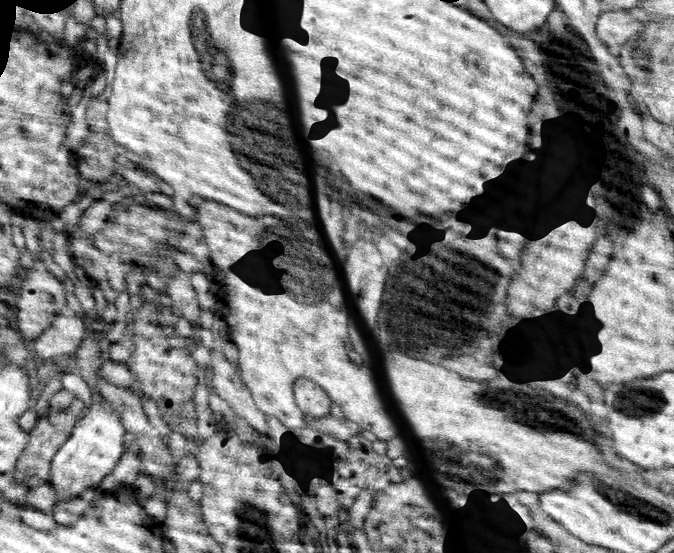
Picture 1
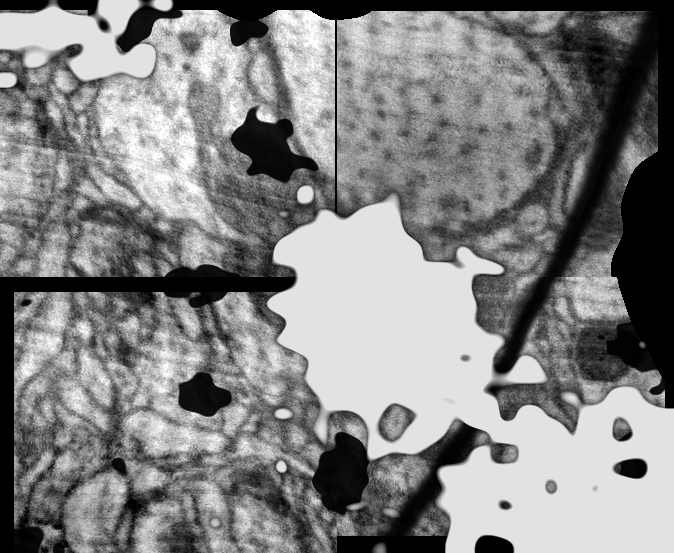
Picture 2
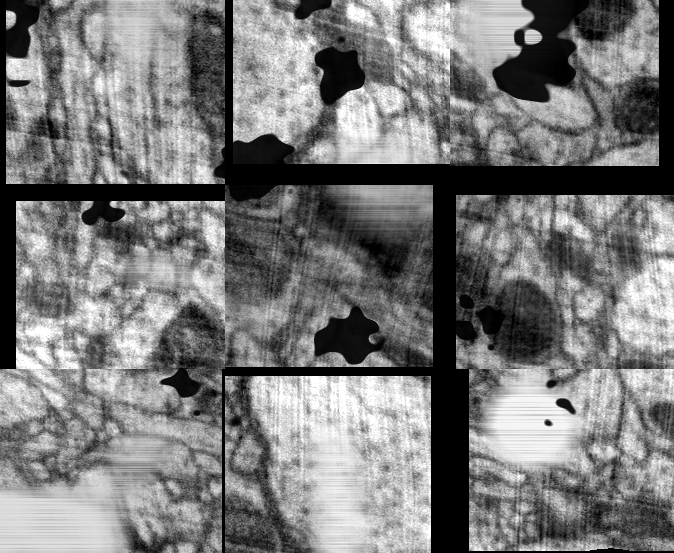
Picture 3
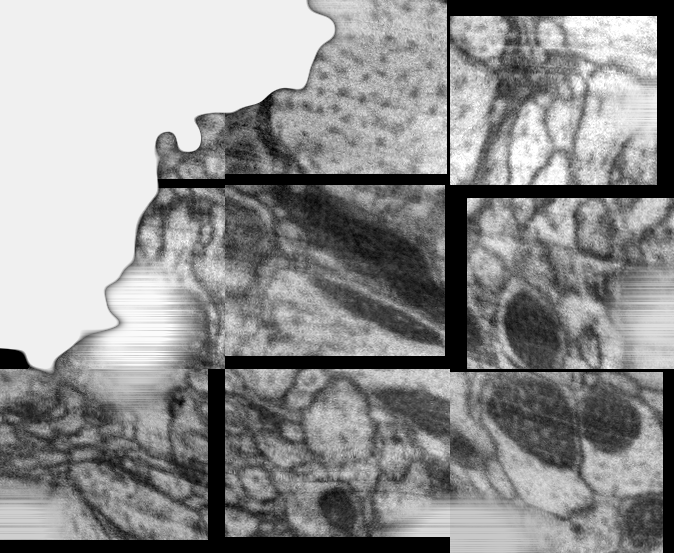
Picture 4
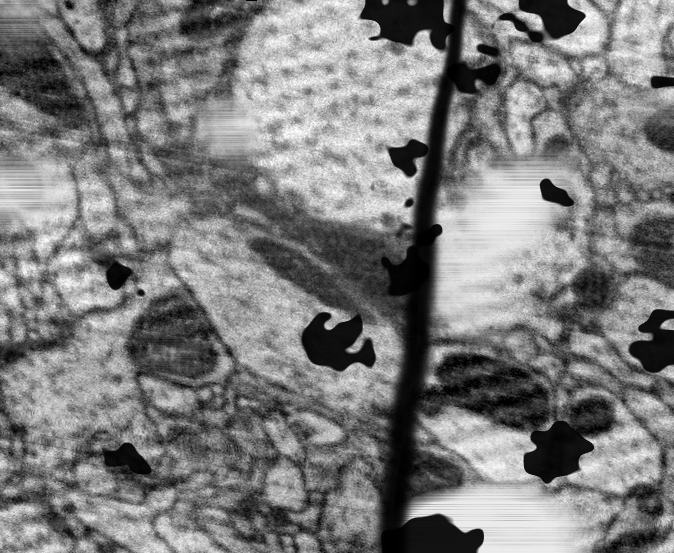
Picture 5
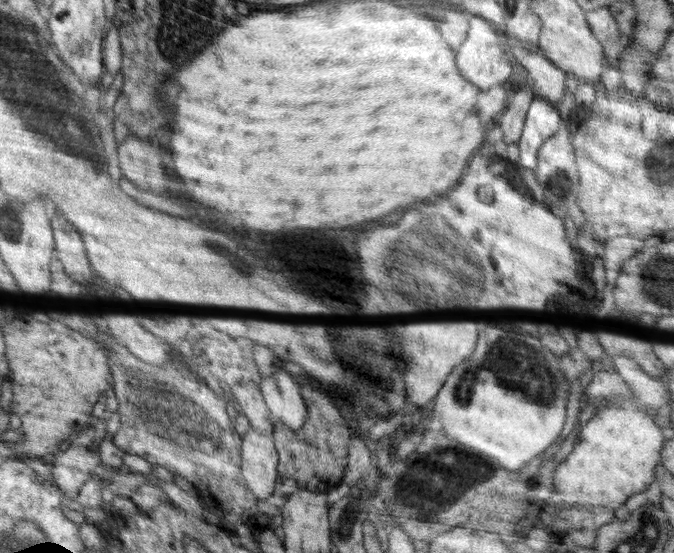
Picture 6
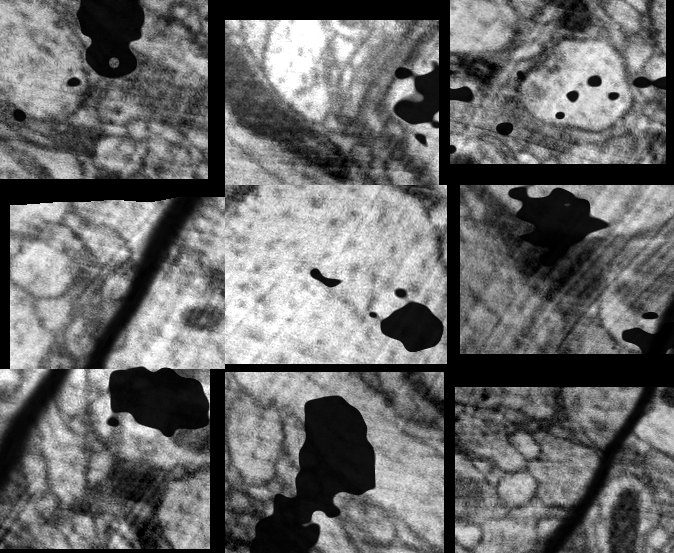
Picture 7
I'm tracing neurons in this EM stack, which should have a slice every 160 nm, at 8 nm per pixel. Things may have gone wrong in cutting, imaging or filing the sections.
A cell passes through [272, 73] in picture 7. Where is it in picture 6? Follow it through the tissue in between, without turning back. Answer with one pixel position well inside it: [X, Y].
[76, 22]

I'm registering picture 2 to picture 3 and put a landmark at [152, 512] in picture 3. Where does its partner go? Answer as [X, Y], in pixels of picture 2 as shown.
[171, 535]

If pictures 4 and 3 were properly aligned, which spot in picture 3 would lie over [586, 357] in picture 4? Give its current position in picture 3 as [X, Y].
[574, 329]

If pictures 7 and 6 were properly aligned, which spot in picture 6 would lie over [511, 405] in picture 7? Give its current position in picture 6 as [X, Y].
[257, 336]

